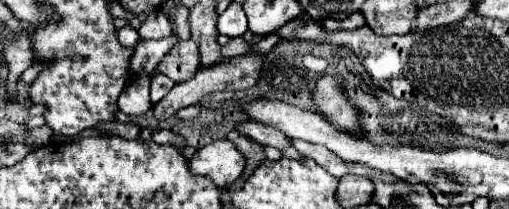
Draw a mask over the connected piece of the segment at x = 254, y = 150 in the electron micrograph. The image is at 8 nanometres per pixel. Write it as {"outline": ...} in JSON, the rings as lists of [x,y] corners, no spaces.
{"outline":[[[229,132],[227,138],[229,138],[229,140],[235,144],[235,148],[243,154],[243,158],[245,158],[245,162],[247,162],[243,174],[249,176],[249,174],[257,168],[257,164],[261,164],[263,158],[265,158],[261,146],[259,146],[257,142],[253,142],[253,140],[247,140],[245,136],[239,136],[237,132]]]}

